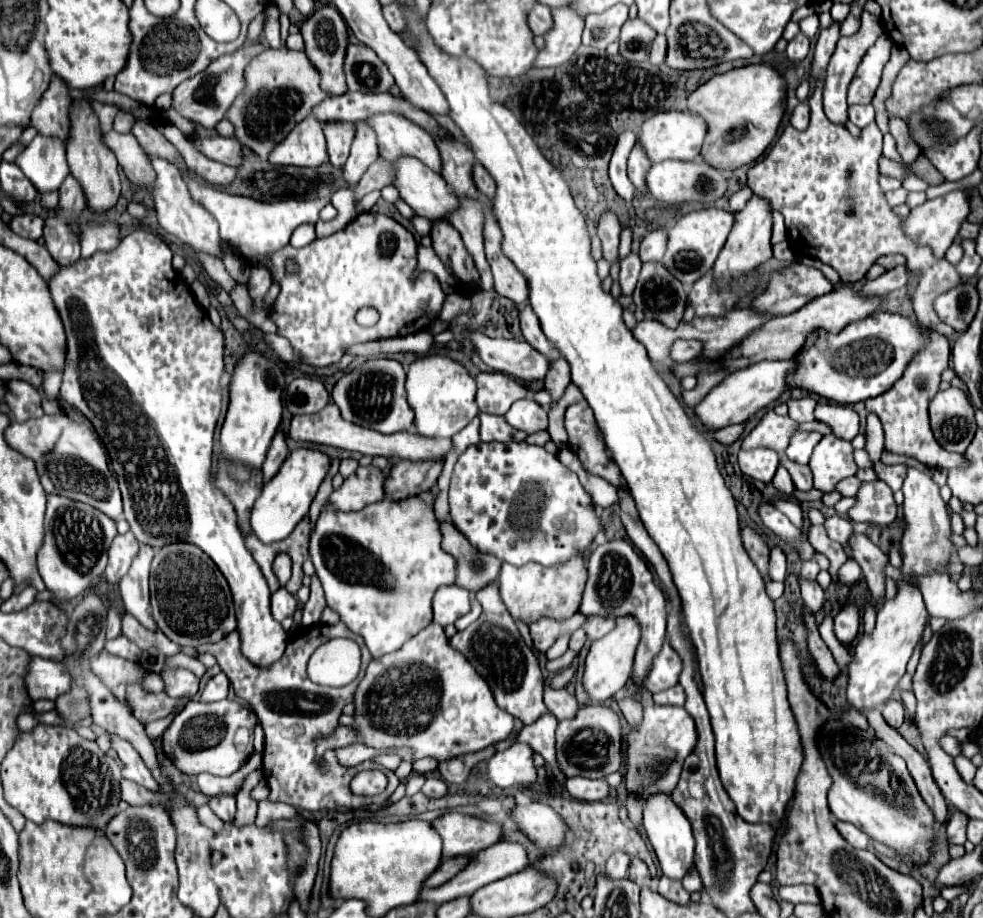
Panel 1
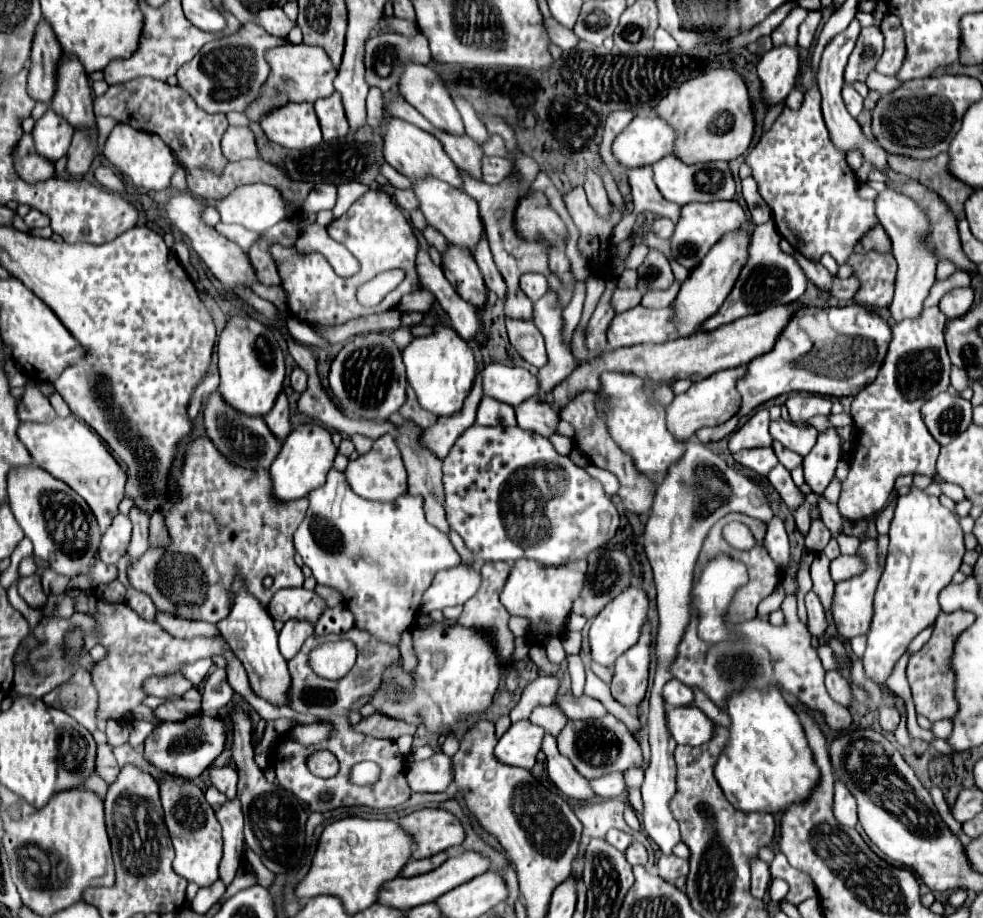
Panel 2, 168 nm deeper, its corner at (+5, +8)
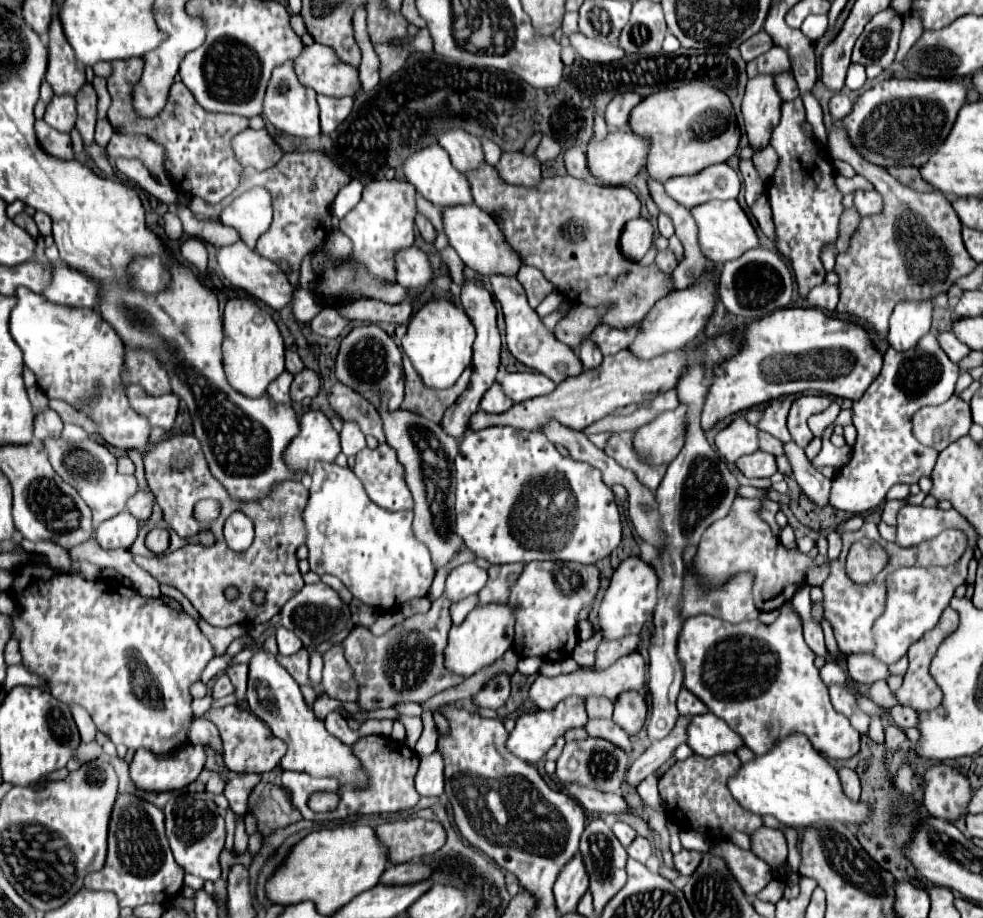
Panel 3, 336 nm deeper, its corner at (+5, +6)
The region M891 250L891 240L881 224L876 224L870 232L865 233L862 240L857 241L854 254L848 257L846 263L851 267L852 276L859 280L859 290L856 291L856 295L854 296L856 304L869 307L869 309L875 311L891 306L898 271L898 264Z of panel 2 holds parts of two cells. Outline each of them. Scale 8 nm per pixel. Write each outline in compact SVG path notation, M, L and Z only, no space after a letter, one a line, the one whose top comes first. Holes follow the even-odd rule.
M876 224L874 228L862 240L857 241L854 253L881 252L888 253L892 250L891 240L883 230L881 224Z
M893 252L854 253L847 263L852 276L859 280L854 301L875 311L891 306L898 264Z

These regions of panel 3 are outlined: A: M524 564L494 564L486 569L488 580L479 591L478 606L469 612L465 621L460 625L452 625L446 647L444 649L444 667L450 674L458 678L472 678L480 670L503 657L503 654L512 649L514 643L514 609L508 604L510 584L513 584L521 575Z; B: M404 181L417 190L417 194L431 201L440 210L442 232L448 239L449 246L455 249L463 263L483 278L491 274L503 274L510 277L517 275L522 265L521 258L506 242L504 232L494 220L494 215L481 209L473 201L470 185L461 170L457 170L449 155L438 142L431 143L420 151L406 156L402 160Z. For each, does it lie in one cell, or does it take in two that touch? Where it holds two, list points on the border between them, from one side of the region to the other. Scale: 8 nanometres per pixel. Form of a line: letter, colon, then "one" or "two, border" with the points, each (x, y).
A: two, border (507, 603), (498, 604), (490, 602), (487, 605), (478, 606)
B: two, border (473, 202), (453, 204), (445, 206), (440, 210)

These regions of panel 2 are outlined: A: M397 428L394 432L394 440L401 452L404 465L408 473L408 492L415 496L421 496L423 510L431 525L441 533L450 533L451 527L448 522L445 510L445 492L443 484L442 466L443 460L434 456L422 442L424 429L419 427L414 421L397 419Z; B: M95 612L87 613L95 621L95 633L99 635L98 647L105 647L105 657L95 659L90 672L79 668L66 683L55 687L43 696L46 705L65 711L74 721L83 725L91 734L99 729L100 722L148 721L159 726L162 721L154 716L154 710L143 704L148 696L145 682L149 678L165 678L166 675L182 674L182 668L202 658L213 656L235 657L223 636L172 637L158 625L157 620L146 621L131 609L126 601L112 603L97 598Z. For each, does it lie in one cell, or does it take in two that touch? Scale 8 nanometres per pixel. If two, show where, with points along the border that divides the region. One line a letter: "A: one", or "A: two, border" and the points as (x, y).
A: one
B: two, border (90, 672), (90, 680), (97, 696), (95, 715), (99, 722)

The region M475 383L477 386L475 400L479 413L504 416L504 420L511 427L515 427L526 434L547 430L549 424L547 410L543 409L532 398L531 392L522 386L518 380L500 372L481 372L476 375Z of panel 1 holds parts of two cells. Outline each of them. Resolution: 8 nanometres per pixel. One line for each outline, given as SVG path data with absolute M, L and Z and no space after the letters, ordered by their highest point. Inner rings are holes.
M500 372L478 373L475 383L479 413L504 416L515 401L531 395L518 380Z
M532 395L515 401L515 403L510 406L510 410L504 414L504 420L506 420L511 427L515 427L526 434L547 430L549 424L547 410L543 409L543 407L532 398Z

